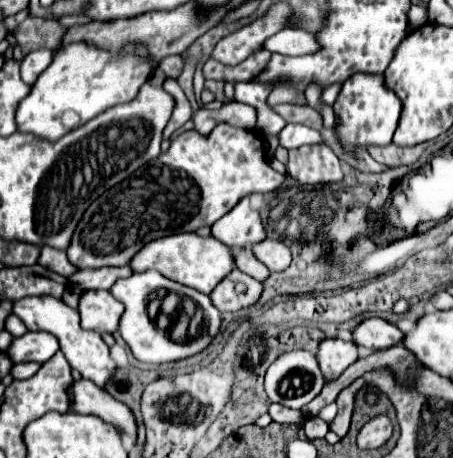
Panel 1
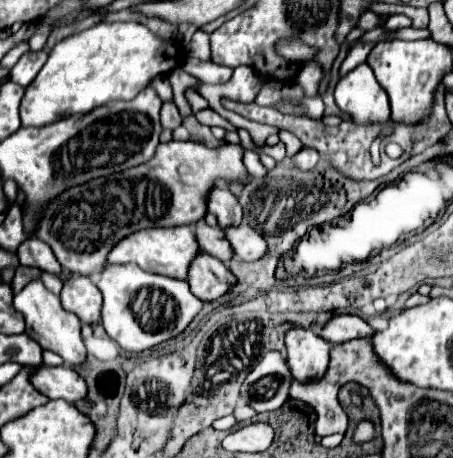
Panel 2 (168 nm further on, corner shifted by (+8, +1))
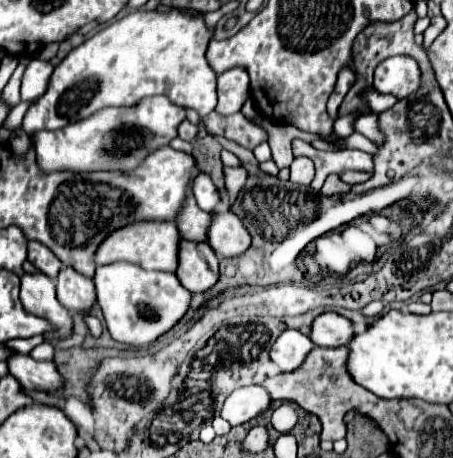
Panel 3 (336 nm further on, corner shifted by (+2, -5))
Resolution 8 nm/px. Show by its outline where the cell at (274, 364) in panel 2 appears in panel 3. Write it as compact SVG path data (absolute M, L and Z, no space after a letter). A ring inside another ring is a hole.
M252 384L248 388L234 390L226 398L220 416L226 422L230 422L230 426L238 426L238 424L244 424L244 422L256 418L258 414L262 414L264 410L268 410L268 406L270 406L268 392L262 386Z

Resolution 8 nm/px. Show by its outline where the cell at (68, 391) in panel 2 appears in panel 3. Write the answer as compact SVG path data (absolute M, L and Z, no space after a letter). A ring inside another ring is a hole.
M14 352L8 360L10 374L22 384L26 390L56 390L62 386L62 376L58 374L54 362L38 362L28 354Z

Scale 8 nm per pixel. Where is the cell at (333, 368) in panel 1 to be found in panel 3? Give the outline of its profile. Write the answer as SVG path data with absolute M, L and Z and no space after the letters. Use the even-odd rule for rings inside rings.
M284 330L278 340L274 342L274 346L270 348L270 360L282 370L282 372L292 372L296 370L306 354L314 348L312 340L308 336L304 336L298 330Z

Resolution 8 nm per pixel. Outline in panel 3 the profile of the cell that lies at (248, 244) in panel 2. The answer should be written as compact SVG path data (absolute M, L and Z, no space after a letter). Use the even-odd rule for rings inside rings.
M214 210L206 242L220 256L238 256L248 250L250 234L242 220L230 210Z

